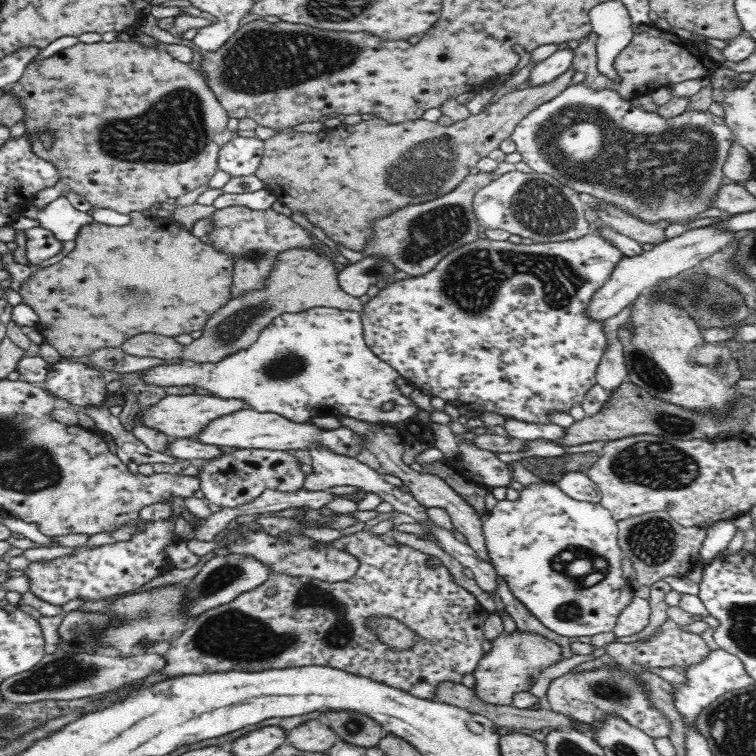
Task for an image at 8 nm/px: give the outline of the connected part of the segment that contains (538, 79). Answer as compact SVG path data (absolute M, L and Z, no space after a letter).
M571 45L566 49L558 49L547 60L534 66L524 86L542 86L564 75L574 60L574 47L575 45Z

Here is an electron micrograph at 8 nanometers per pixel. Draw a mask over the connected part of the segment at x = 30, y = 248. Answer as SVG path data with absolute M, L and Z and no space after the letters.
M38 226L25 230L26 258L31 267L44 262L62 250L62 243L49 230Z

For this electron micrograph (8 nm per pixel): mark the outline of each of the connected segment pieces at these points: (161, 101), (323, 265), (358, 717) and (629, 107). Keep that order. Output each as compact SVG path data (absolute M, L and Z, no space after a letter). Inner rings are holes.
M102 41L94 42L94 44L78 42L72 48L64 48L54 56L31 62L20 80L6 86L3 92L9 92L23 106L24 126L26 133L32 139L32 152L46 162L51 162L59 172L60 182L67 186L68 191L86 198L94 209L111 208L120 214L130 214L146 209L154 210L156 202L164 204L167 198L175 199L182 194L192 192L198 186L206 185L218 170L219 150L234 138L233 132L228 129L229 116L226 114L226 109L222 107L212 89L208 87L201 72L190 68L189 63L179 62L166 49L143 46L140 42ZM47 131L54 135L54 140L49 143L40 142L42 139L39 133Z
M313 247L283 250L277 254L271 271L265 287L246 291L242 296L230 300L220 310L216 310L204 324L201 337L192 341L191 344L178 346L168 339L163 339L161 334L148 332L128 338L119 347L124 352L140 358L161 358L162 360L183 358L194 363L218 362L226 355L246 349L256 342L261 330L264 330L280 314L304 312L304 310L322 306L359 313L364 308L364 299L350 296L340 287L339 272L333 256L326 253L319 254Z
M338 710L334 714L328 712L324 724L330 726L340 740L364 748L376 747L387 735L377 722L353 710Z
M580 82L570 85L564 92L560 92L556 98L550 102L544 102L542 106L534 108L528 112L524 118L516 125L514 133L511 135L512 141L516 143L516 151L522 155L522 161L526 162L534 172L550 175L560 182L570 186L578 194L586 192L600 200L622 209L626 213L644 221L645 223L658 224L660 220L670 221L670 224L688 224L692 218L700 212L704 212L711 207L713 196L722 184L723 166L730 153L730 146L736 142L734 133L728 128L724 118L712 114L709 110L686 110L677 116L665 118L657 111L649 112L639 107L633 106L630 100L624 100L617 92L604 88L604 90L592 90L586 83Z

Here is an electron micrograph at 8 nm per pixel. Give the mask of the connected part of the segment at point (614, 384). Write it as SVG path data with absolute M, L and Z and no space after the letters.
M615 333L607 336L607 347L604 349L600 364L595 374L597 385L608 394L624 383L627 375L626 363L622 343Z

